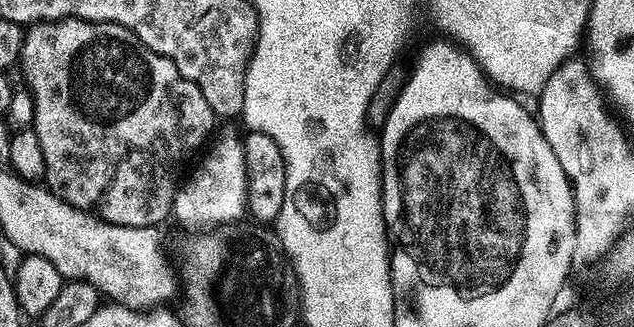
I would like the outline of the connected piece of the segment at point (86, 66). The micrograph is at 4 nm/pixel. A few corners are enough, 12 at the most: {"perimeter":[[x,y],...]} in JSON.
{"perimeter":[[30,24],[58,199],[155,227],[216,130],[125,25]]}

